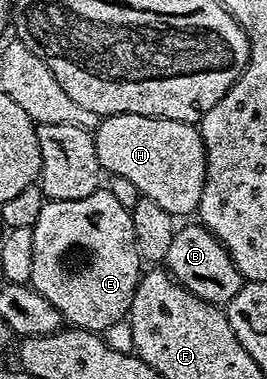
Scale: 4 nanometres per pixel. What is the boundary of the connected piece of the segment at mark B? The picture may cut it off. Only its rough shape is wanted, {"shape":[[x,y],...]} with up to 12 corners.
{"shape":[[204,224],[177,228],[163,262],[209,304],[239,294],[240,270]]}

